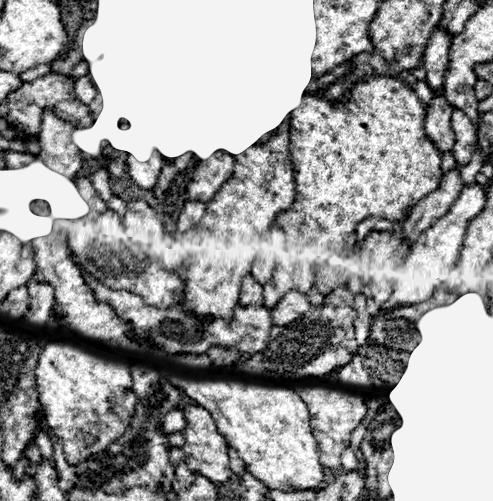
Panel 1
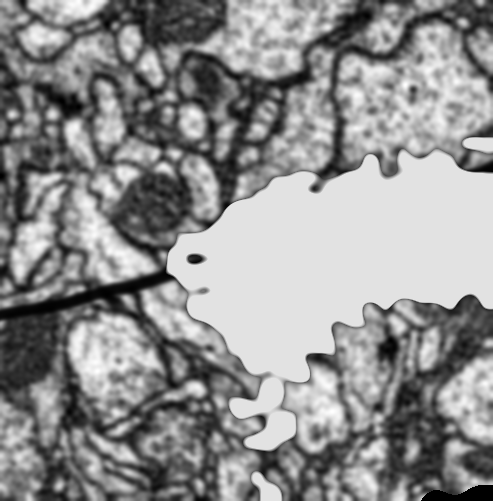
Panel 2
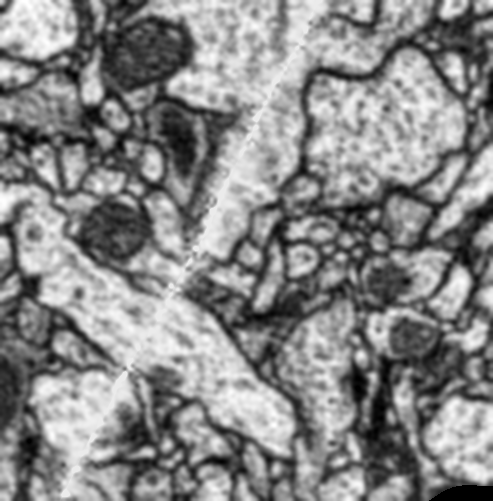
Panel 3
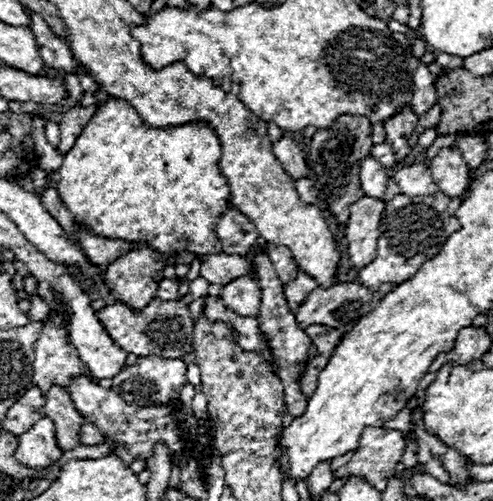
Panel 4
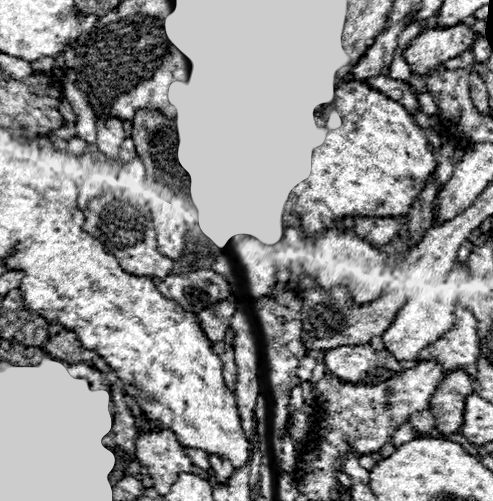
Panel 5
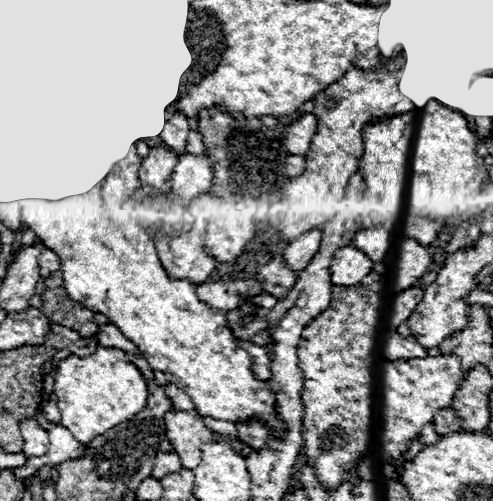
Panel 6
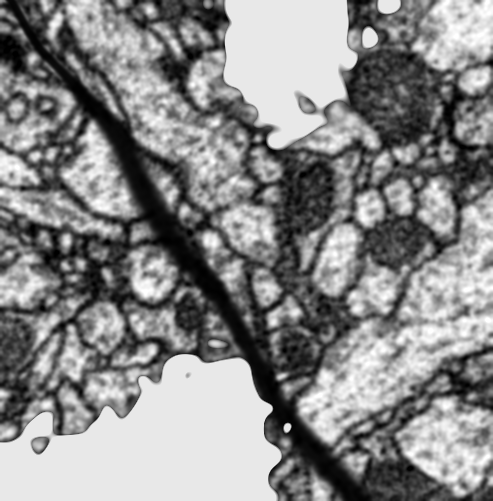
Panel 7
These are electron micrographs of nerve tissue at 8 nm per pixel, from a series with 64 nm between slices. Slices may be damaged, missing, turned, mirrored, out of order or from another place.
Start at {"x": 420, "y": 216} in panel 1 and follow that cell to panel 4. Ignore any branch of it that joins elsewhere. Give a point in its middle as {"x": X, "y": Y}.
{"x": 101, "y": 252}

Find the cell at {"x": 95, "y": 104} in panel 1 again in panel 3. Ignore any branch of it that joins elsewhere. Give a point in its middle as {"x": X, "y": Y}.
{"x": 112, "y": 113}

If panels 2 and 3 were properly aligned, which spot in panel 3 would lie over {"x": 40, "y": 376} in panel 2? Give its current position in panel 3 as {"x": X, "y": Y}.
{"x": 1, "y": 428}

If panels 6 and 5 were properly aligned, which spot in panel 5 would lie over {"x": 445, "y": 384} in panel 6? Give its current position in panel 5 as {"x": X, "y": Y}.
{"x": 419, "y": 394}

